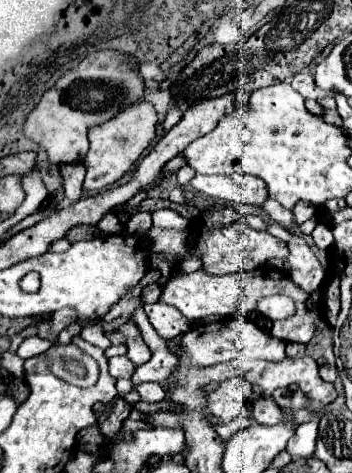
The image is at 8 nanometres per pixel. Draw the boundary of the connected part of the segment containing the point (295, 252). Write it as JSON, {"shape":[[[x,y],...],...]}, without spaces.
{"shape":[[[260,212],[260,216],[264,218],[264,222],[268,222],[268,232],[272,236],[278,236],[280,240],[284,240],[290,248],[290,256],[288,256],[288,262],[290,262],[290,276],[292,280],[304,288],[308,294],[312,294],[320,289],[320,285],[324,283],[326,278],[326,270],[322,268],[322,264],[318,262],[318,258],[314,256],[314,252],[310,250],[310,246],[306,244],[304,238],[288,232],[286,228],[278,226],[274,220],[270,220],[264,212]]]}

